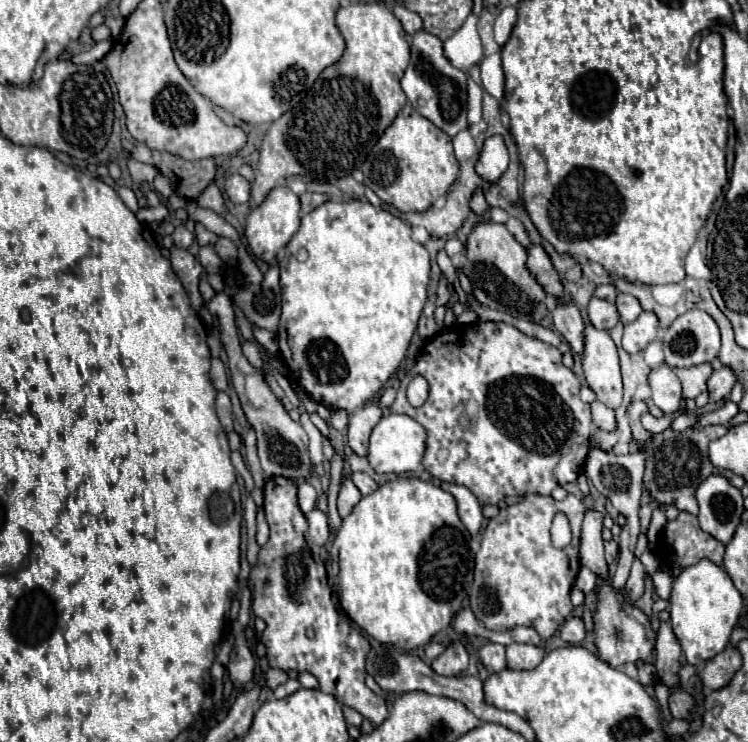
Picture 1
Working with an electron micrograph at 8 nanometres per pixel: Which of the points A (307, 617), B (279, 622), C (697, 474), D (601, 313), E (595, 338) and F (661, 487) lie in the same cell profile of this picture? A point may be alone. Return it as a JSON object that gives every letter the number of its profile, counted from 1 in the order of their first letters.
{"A":1,"B":1,"C":2,"D":3,"E":4,"F":2}

